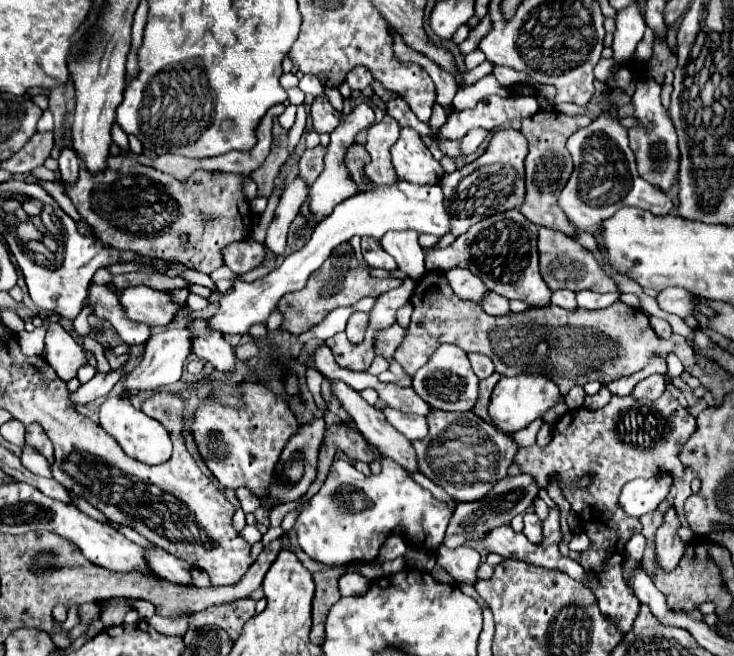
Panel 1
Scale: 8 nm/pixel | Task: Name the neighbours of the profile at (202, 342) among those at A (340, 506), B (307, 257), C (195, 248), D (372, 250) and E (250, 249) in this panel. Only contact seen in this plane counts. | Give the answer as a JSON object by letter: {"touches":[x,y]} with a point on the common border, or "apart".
{"A":"apart","B":{"touches":[213,331]},"C":"apart","D":"apart","E":"apart"}

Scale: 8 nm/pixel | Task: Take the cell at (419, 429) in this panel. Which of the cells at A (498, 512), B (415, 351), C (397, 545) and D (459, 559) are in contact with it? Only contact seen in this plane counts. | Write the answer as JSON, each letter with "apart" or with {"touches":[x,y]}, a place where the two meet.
{"A":"apart","B":"apart","C":"apart","D":"apart"}

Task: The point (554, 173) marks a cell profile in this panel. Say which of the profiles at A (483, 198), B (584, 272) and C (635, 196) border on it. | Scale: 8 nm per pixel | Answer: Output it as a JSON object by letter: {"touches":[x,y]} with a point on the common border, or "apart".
{"A":{"touches":[524,167]},"B":{"touches":[558,231]},"C":{"touches":[569,177]}}

